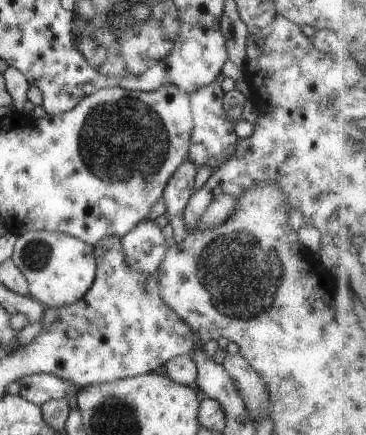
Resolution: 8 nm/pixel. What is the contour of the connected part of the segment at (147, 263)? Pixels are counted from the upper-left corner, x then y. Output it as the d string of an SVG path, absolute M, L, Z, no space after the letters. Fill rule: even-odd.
M149 219L137 224L131 232L120 238L120 242L127 264L141 274L155 273L167 249L163 230L157 222Z

